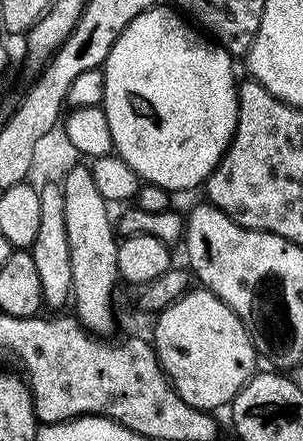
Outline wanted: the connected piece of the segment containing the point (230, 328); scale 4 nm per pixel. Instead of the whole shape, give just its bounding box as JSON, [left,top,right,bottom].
[153,288,257,412]

